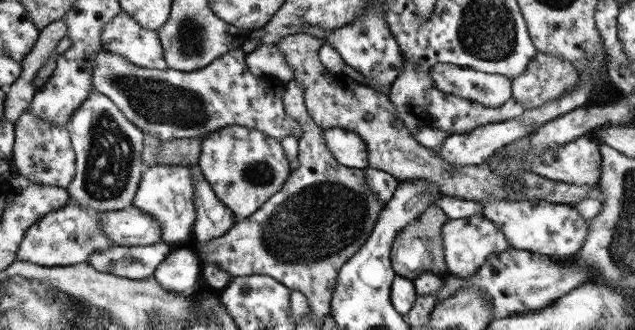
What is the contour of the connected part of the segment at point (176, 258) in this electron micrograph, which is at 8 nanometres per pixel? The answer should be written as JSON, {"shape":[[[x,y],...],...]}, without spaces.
{"shape":[[[185,245],[182,250],[178,250],[178,246],[174,246],[170,254],[166,256],[166,259],[156,268],[153,277],[161,284],[162,288],[165,288],[170,292],[195,294],[195,288],[198,286],[198,280],[200,280],[202,270],[202,262],[194,254],[193,247],[187,247]]]}

